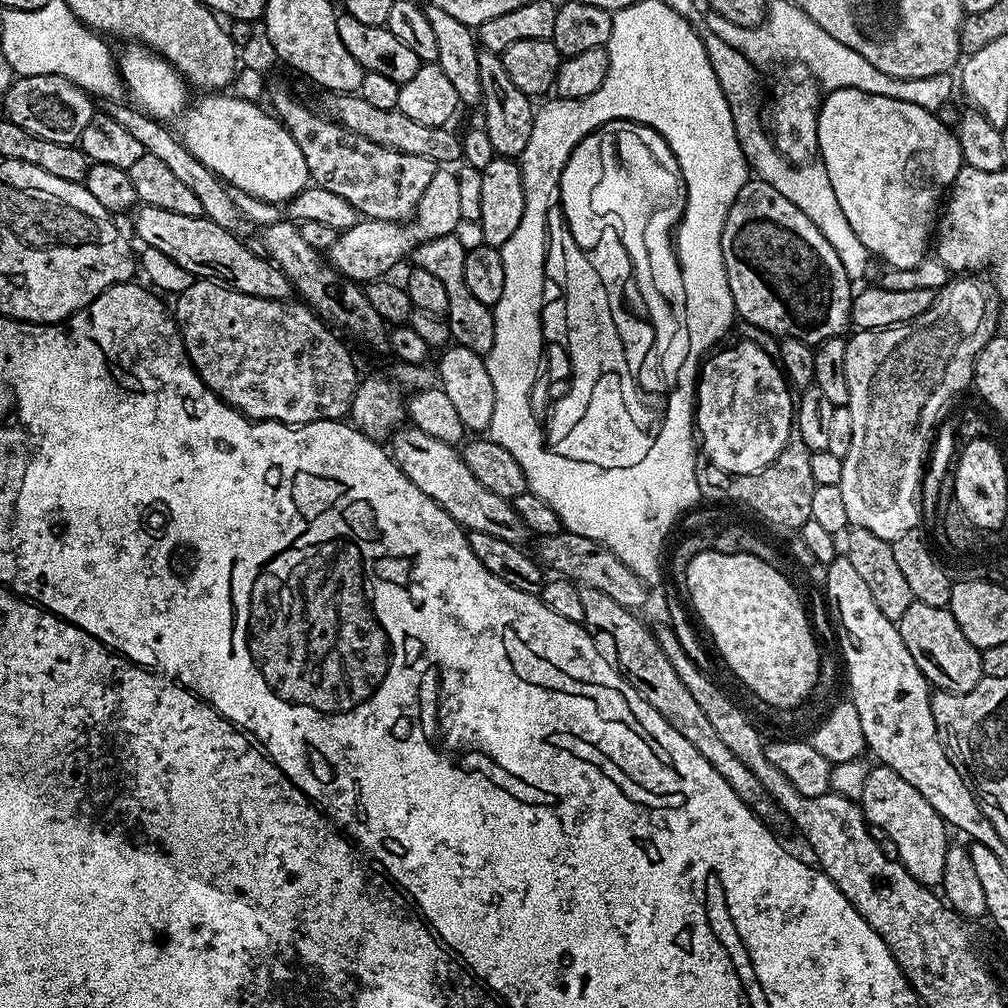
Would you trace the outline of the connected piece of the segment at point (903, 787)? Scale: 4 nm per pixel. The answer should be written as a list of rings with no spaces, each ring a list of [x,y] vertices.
[[[883,766],[869,767],[866,786],[862,786],[858,803],[869,825],[873,829],[881,828],[888,835],[889,842],[896,847],[895,859],[904,865],[906,871],[920,884],[939,886],[942,872],[946,870],[950,829],[934,806],[930,806],[930,802],[926,802],[926,798],[922,798],[922,794],[918,794],[910,782]]]

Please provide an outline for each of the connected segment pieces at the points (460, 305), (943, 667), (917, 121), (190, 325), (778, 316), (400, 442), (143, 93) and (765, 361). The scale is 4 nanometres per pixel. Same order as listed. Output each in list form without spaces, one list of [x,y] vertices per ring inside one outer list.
[[[455,234],[427,240],[412,251],[411,263],[417,268],[435,274],[446,285],[446,294],[450,298],[447,322],[448,329],[455,343],[466,346],[466,350],[474,350],[482,357],[487,357],[494,346],[494,326],[496,318],[493,309],[487,304],[478,302],[474,294],[466,286],[466,250]]]
[[[913,602],[910,610],[902,614],[898,627],[902,642],[906,642],[906,650],[910,650],[910,658],[918,662],[918,670],[922,670],[933,689],[966,694],[974,690],[974,686],[978,686],[982,676],[980,649],[972,645],[966,634],[962,634],[962,626],[954,622],[954,614],[948,607],[939,608]]]
[[[833,88],[820,102],[818,156],[826,174],[830,174],[830,186],[834,186],[838,203],[862,246],[875,259],[877,256],[885,260],[889,269],[917,268],[929,255],[938,209],[964,164],[955,131],[941,122],[936,112],[914,106],[914,102],[866,94],[853,88]]]
[[[207,278],[193,279],[191,286],[175,300],[174,319],[194,370],[215,396],[237,408],[243,416],[295,426],[319,420],[344,420],[349,415],[358,383],[356,364],[347,346],[335,336],[337,333],[311,308],[300,302],[242,294]]]
[[[749,178],[738,190],[738,198],[734,198],[722,230],[722,258],[734,298],[734,312],[743,323],[758,326],[764,334],[773,332],[776,338],[801,340],[813,346],[845,335],[844,327],[849,327],[852,318],[853,281],[842,270],[842,262],[838,262],[838,254],[834,254],[830,242],[818,234],[818,226],[794,202],[782,198],[774,186]]]
[[[411,426],[397,427],[391,433],[391,440],[390,455],[400,471],[406,474],[406,478],[411,484],[418,486],[418,490],[422,490],[422,494],[426,494],[426,498],[433,500],[442,510],[446,510],[446,514],[450,514],[450,518],[454,518],[460,523],[461,528],[468,532],[494,534],[494,538],[502,538],[511,544],[523,545],[524,539],[529,539],[528,527],[522,522],[522,518],[518,518],[512,502],[506,498],[498,498],[498,494],[486,490],[486,486],[482,486],[482,482],[478,482],[478,478],[474,478],[474,470],[470,470],[470,466],[466,466],[463,455],[453,445],[438,442],[438,438],[430,438],[430,434],[422,434],[422,430]]]
[[[132,42],[129,45],[129,48],[121,56],[119,53],[118,71],[121,81],[126,85],[127,95],[128,92],[132,95],[131,103],[156,120],[165,122],[176,120],[174,128],[180,141],[184,143],[186,150],[190,150],[190,154],[194,154],[194,158],[198,158],[202,162],[202,166],[206,166],[215,176],[219,176],[237,193],[256,196],[268,204],[277,206],[283,205],[290,198],[294,198],[294,194],[309,187],[310,177],[306,158],[302,158],[302,150],[298,150],[298,142],[294,142],[292,135],[271,111],[263,112],[254,101],[243,100],[240,96],[224,96],[228,94],[201,95],[204,97],[193,108],[188,108],[190,88],[176,68],[169,64],[164,57],[156,55],[151,48],[146,48],[139,42]]]
[[[757,341],[738,342],[740,343],[726,350],[714,346],[702,350],[702,358],[698,364],[697,392],[694,397],[694,426],[701,451],[721,473],[730,473],[730,476],[760,472],[781,455],[792,438],[796,405],[787,377],[775,357],[771,357],[758,346]]]

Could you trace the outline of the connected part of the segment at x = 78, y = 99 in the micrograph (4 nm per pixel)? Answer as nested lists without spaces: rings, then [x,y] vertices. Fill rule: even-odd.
[[[50,74],[16,76],[2,97],[2,104],[7,120],[38,138],[46,138],[46,142],[76,144],[82,130],[86,130],[86,122],[90,122],[94,115],[93,97],[82,91],[73,80]]]

